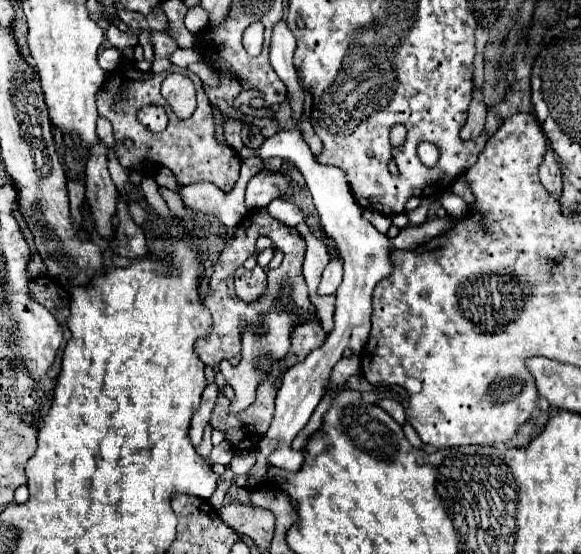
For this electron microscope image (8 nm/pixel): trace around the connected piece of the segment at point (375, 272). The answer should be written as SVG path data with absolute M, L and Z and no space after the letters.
M282 19L278 21L278 25L274 25L272 31L272 43L270 43L270 63L274 67L274 71L278 73L278 77L284 81L284 85L288 87L288 95L290 95L290 107L292 107L292 119L294 119L294 129L292 131L280 131L274 137L266 139L264 145L258 151L252 151L248 147L244 147L240 151L240 157L252 157L252 155L260 155L262 159L270 159L270 157L280 157L284 161L292 161L296 163L296 167L300 169L300 173L306 179L306 185L314 197L314 205L318 209L320 215L320 225L322 231L326 233L326 237L330 239L330 243L334 243L334 247L338 247L338 253L344 261L344 279L336 291L336 313L334 313L334 329L328 335L326 343L322 347L318 347L316 351L312 351L302 363L298 363L296 367L290 367L284 377L282 377L282 385L278 389L276 395L276 413L272 419L272 425L268 429L268 433L264 435L264 439L258 443L256 455L258 461L256 465L250 469L250 477L252 481L246 485L246 489L252 489L254 485L260 485L266 479L266 471L268 465L272 467L280 467L286 471L298 471L302 467L304 455L302 451L294 451L290 447L292 439L306 427L310 415L314 413L316 405L320 403L320 399L326 393L328 381L330 381L330 373L332 367L342 359L342 353L346 347L356 347L356 353L360 353L366 345L368 333L370 333L370 317L372 317L372 291L378 285L378 281L386 279L386 275L390 275L392 263L390 263L390 239L382 233L376 231L376 227L370 227L370 223L366 223L362 219L360 207L350 191L350 183L346 177L346 171L340 167L330 167L330 165L320 165L310 147L304 143L300 129L298 129L298 119L302 115L302 103L306 97L306 91L302 89L302 85L298 83L298 75L296 69L292 65L292 57L294 57L294 49L296 49L296 39L292 35L292 31L288 29L288 23Z

